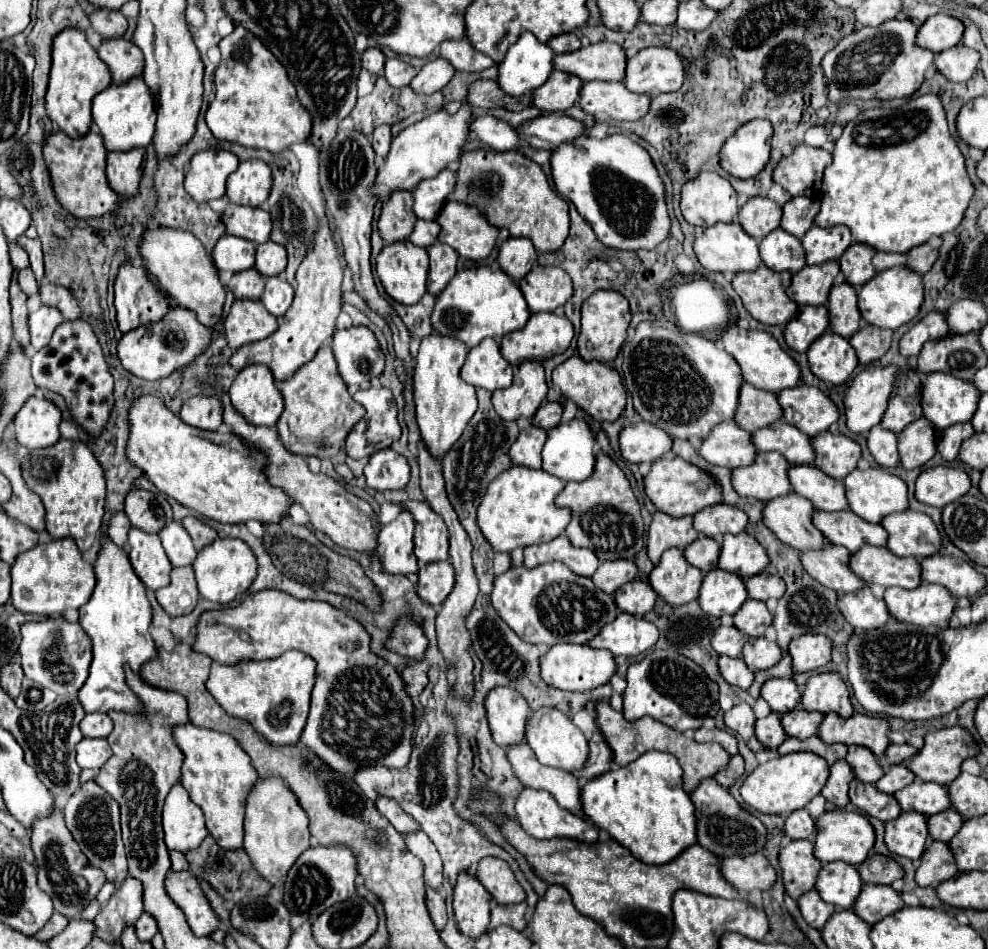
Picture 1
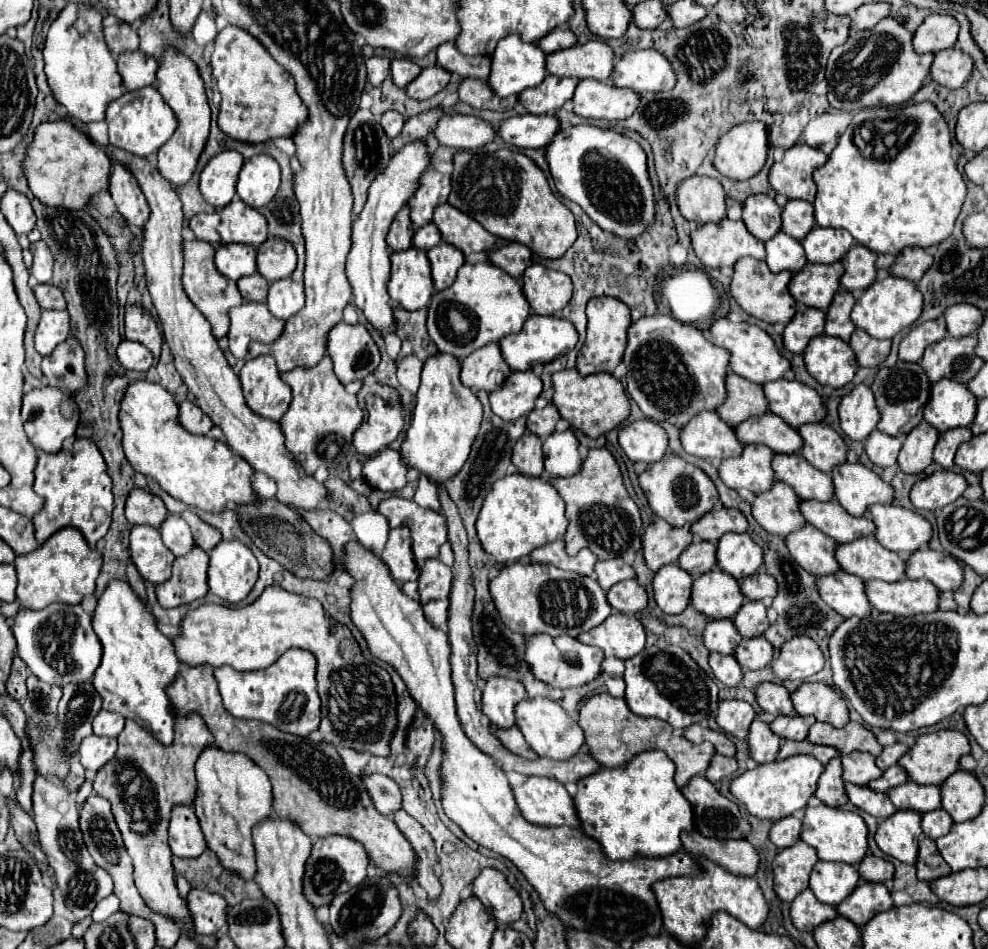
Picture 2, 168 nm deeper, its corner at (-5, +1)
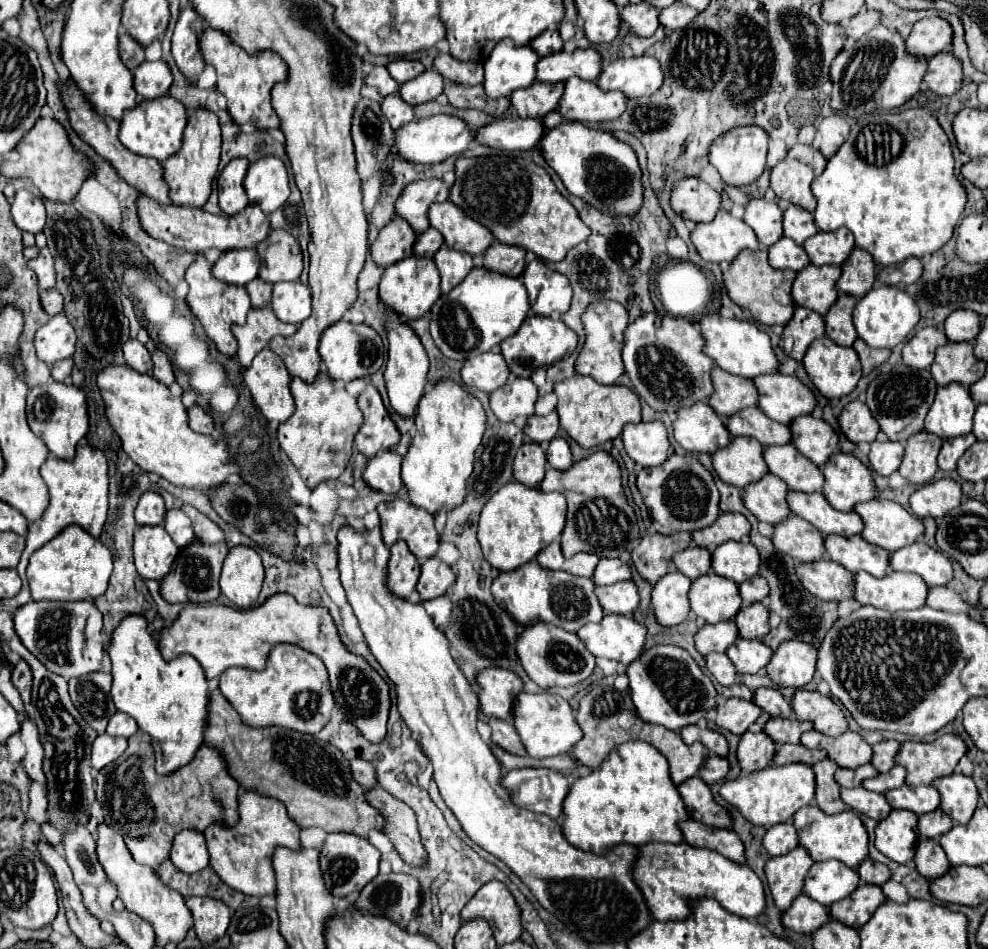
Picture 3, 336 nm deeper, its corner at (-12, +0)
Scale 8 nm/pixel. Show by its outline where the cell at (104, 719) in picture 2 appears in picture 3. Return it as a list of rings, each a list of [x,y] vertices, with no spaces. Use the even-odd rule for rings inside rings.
[[[120,711],[110,717],[110,723],[106,727],[108,735],[112,735],[112,737],[126,737],[126,739],[132,737],[136,731],[138,731],[136,721],[132,717],[128,717],[126,713],[120,713]]]

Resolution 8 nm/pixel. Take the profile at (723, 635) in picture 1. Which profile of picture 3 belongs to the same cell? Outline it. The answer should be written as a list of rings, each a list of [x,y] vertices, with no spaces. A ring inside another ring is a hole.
[[[724,621],[718,625],[702,625],[700,631],[694,635],[696,649],[702,655],[708,655],[712,651],[724,653],[738,637],[738,629],[734,621]]]

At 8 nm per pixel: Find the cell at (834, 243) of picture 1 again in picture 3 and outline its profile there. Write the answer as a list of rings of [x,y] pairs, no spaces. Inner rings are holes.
[[[840,227],[840,231],[834,233],[818,231],[814,237],[806,239],[802,247],[812,265],[840,265],[854,249],[854,239],[850,231]]]

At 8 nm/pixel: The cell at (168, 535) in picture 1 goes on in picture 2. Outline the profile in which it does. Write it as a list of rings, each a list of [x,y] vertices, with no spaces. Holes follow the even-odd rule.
[[[169,516],[161,524],[161,536],[163,536],[163,544],[175,556],[185,556],[195,546],[191,530],[189,530],[189,524],[181,516]]]

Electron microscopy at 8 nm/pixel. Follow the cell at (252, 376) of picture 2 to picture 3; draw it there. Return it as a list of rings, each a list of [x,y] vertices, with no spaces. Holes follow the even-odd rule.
[[[270,349],[260,351],[252,365],[244,369],[244,385],[268,421],[284,423],[292,415],[294,397],[290,393],[290,373],[284,361]]]

